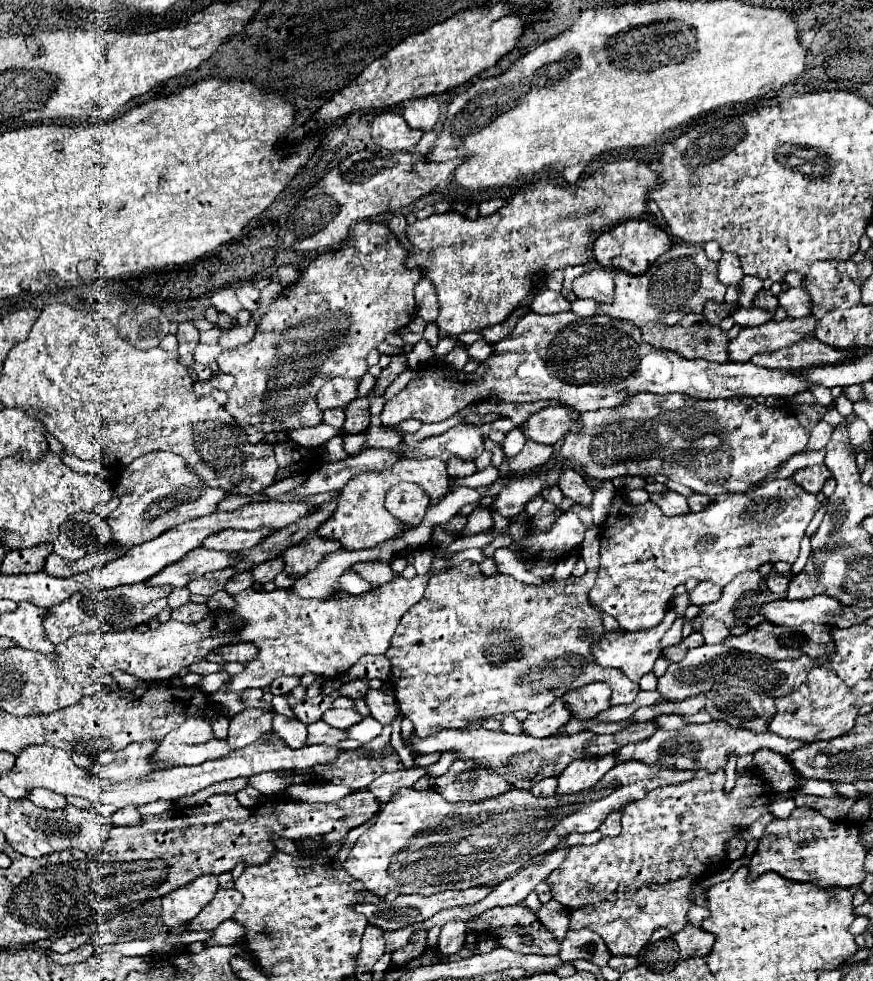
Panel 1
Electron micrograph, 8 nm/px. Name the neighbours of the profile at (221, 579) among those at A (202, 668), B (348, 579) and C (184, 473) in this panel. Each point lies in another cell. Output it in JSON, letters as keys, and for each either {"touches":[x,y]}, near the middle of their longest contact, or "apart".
{"A":"apart","B":"apart","C":"apart"}

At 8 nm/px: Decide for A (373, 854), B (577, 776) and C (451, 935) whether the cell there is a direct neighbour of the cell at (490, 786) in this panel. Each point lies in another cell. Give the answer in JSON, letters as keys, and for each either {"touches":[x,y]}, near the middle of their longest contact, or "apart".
{"A":{"touches":[468,801]},"B":"apart","C":"apart"}

